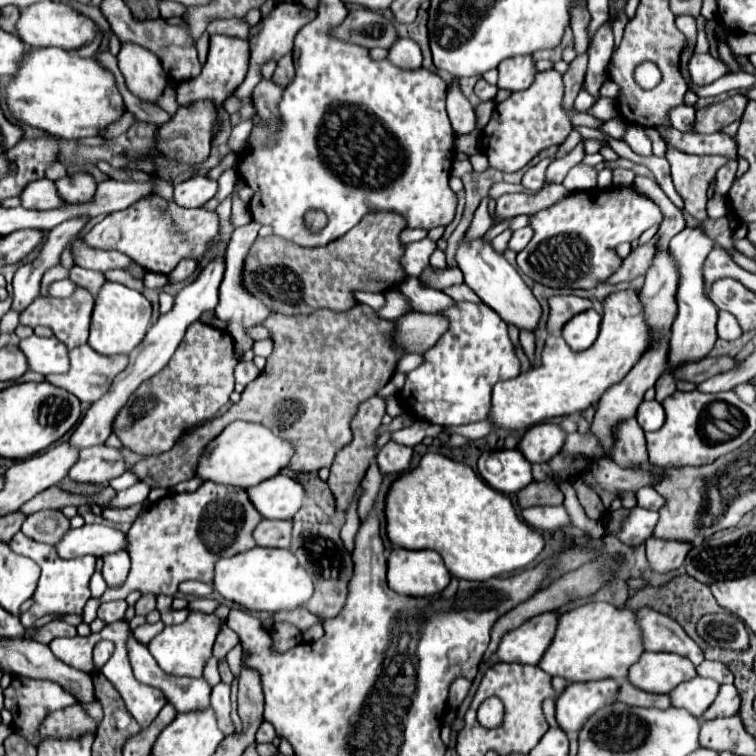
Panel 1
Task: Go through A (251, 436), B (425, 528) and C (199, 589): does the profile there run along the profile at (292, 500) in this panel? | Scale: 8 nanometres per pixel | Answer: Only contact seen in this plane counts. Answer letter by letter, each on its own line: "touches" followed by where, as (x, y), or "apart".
A: touches (262, 481)
B: apart
C: apart

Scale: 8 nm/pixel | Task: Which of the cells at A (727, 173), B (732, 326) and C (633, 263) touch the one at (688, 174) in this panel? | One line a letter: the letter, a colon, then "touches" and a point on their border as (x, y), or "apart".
A: touches (721, 167)
B: apart
C: apart

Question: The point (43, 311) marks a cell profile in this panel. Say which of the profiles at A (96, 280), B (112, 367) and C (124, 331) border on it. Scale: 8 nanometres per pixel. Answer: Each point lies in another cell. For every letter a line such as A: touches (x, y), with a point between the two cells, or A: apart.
A: touches (88, 290)
B: touches (77, 346)
C: touches (90, 318)

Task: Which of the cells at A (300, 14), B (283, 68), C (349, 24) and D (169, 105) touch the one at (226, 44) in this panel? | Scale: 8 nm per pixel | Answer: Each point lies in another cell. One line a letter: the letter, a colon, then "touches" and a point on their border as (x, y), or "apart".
A: touches (248, 67)
B: apart
C: apart
D: touches (176, 95)

